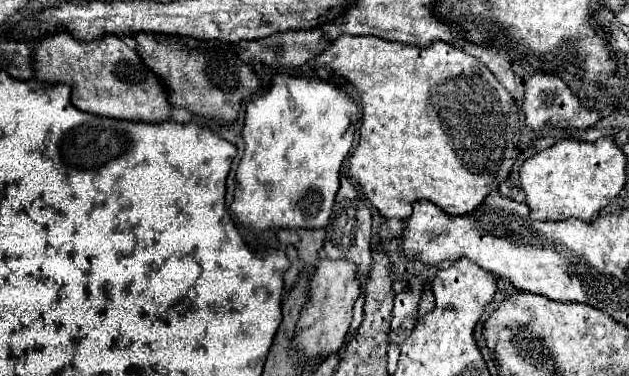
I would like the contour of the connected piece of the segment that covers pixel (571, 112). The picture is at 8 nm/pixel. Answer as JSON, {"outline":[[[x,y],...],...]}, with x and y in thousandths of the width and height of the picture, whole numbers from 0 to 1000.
{"outline":[[[847,199],[835,226],[835,258],[831,258],[831,295],[835,295],[835,332],[847,348],[860,343],[863,332],[889,338],[889,343],[933,343],[943,338],[955,311],[968,306],[975,285],[965,285],[959,295],[936,295],[930,290],[917,253],[886,205],[879,199]]]}

